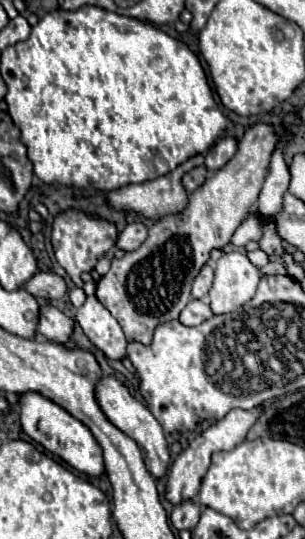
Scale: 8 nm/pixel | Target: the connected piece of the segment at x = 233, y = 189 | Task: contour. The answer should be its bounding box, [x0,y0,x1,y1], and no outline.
[96,123,280,345]

